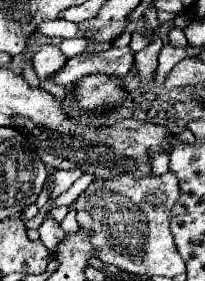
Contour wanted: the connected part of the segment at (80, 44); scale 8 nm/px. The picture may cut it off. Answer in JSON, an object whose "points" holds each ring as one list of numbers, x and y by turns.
{"points":[[84,38,63,39,60,45,60,51,69,59,75,55,81,54,89,45,90,42]]}

